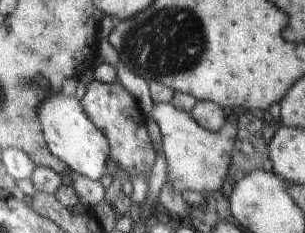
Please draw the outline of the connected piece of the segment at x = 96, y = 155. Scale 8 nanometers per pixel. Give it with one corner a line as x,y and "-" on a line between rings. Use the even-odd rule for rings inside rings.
62,93
48,97
38,108
36,121
42,127
44,140
50,152
57,156
71,171
89,179
99,180
110,167
110,147
105,136
85,115
75,95

